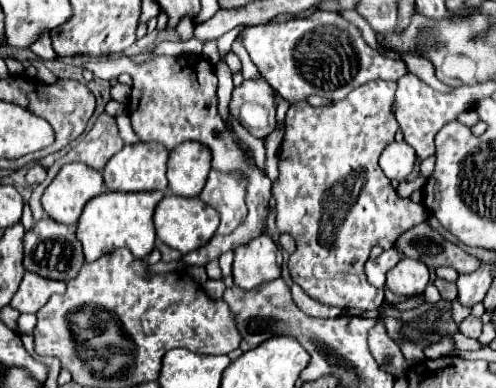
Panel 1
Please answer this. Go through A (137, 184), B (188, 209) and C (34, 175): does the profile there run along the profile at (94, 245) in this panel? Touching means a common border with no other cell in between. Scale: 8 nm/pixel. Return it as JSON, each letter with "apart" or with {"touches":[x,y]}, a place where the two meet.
{"A":{"touches":[135,191]},"B":{"touches":[152,218]},"C":"apart"}

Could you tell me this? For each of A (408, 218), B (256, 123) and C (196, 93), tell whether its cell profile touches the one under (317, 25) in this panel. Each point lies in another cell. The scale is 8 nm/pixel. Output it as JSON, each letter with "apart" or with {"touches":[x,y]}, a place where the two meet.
{"A":{"touches":[361,85]},"B":{"touches":[270,84]},"C":"apart"}

